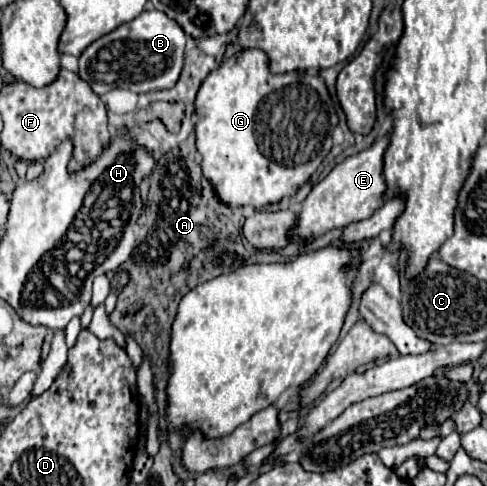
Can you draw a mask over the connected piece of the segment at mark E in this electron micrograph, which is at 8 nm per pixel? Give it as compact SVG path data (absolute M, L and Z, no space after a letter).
M390 134L376 140L370 148L348 156L344 162L336 164L332 172L320 180L308 198L304 200L304 208L298 214L298 224L290 230L300 238L316 238L332 228L344 228L352 222L364 220L372 216L386 202L386 180L384 180L384 152L390 144Z

